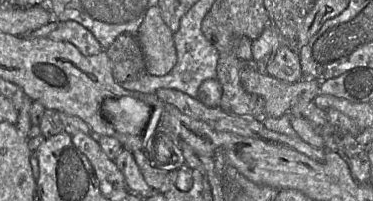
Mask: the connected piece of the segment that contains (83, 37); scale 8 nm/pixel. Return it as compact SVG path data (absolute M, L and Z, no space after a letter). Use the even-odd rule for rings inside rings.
M53 19L51 22L26 35L18 36L29 38L42 37L56 41L70 42L86 56L96 55L106 50L102 48L91 31L75 21L58 21Z

